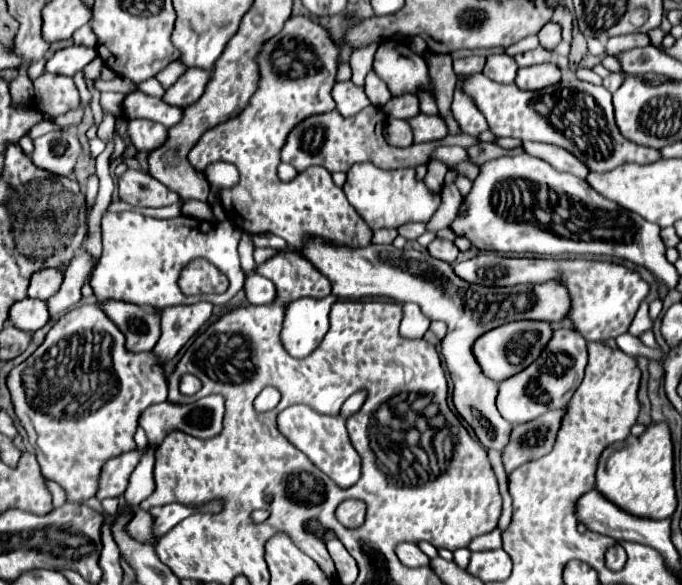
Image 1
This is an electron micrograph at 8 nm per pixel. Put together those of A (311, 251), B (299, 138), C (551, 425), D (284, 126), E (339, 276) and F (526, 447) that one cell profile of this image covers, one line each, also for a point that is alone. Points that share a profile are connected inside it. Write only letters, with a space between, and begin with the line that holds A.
A E
B
C F
D

